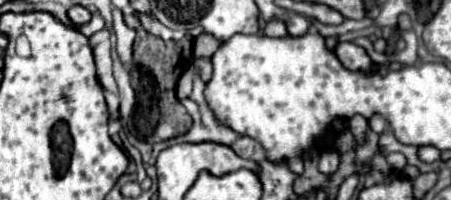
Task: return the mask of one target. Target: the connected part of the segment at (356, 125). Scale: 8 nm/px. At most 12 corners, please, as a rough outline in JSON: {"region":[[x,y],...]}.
{"region":[[365,117],[349,119],[349,131],[357,145],[365,143],[369,123]]}

